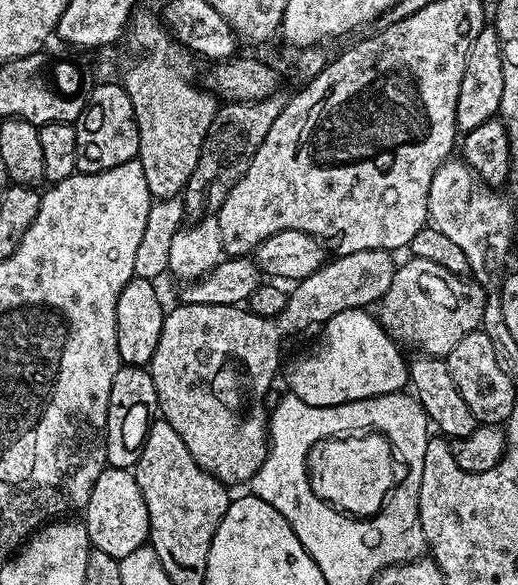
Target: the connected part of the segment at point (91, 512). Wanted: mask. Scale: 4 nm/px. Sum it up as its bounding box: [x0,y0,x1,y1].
[85,467,149,559]

